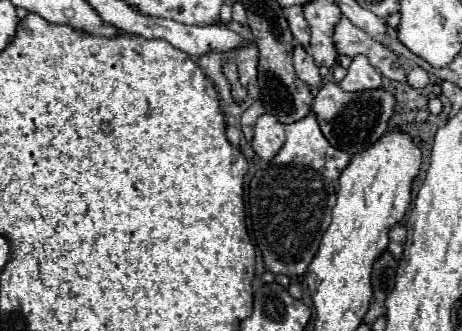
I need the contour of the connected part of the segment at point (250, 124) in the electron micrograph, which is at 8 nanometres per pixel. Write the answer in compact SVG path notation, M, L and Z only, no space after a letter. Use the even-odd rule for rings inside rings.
M256 101L252 107L248 107L248 109L244 111L244 115L242 115L242 119L240 119L240 125L242 125L242 133L244 133L246 141L252 139L254 123L256 123L256 119L258 119L262 113L264 113L264 107L262 107L260 101Z

